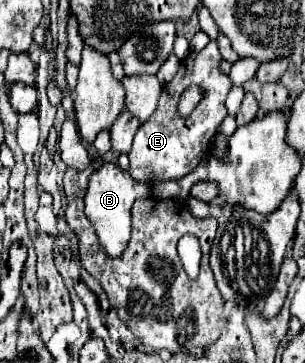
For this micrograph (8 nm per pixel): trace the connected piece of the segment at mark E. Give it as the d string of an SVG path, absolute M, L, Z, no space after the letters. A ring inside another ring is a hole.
M210 41L198 53L190 51L182 59L176 77L162 87L162 95L160 95L156 111L136 131L134 145L128 155L130 157L128 173L132 175L132 179L144 181L144 183L146 181L178 181L190 171L194 171L200 165L200 161L204 161L210 155L214 135L218 133L218 127L228 115L224 101L232 89L230 77L222 75L218 69L220 59L222 57L220 57L216 41ZM192 85L198 85L200 89L204 89L204 95L194 107L194 111L184 119L178 115L176 105L178 105L180 95Z

